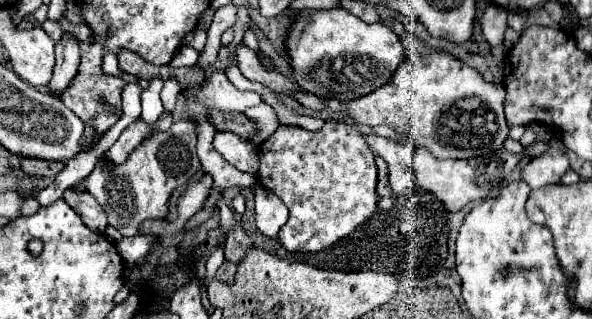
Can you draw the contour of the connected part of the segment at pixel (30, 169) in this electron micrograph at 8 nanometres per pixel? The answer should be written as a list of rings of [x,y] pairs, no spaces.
[[[20,159],[22,161],[22,171],[28,175],[38,175],[38,177],[54,177],[64,169],[64,163],[48,163],[40,159]]]

